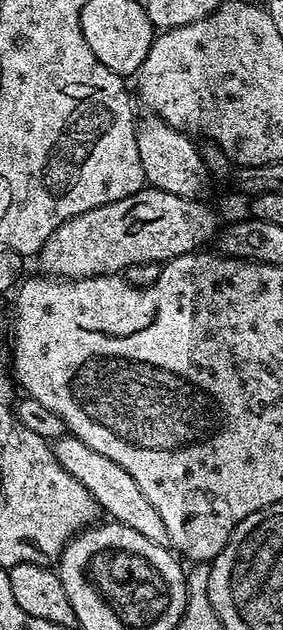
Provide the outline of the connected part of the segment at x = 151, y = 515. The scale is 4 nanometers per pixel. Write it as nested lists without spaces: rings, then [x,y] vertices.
[[[71,436],[55,439],[51,443],[51,448],[58,462],[62,464],[62,468],[66,468],[66,472],[70,472],[86,488],[86,492],[94,496],[97,507],[103,513],[105,510],[108,513],[105,515],[111,521],[134,528],[134,532],[146,536],[146,540],[154,540],[154,544],[169,545],[166,524],[162,524],[162,516],[158,516],[154,504],[150,504],[150,500],[142,496],[138,484],[134,484],[134,476],[130,476],[130,472],[126,472],[122,464],[114,464],[110,456],[102,456],[102,452],[94,452],[94,448],[90,448],[82,440]]]

